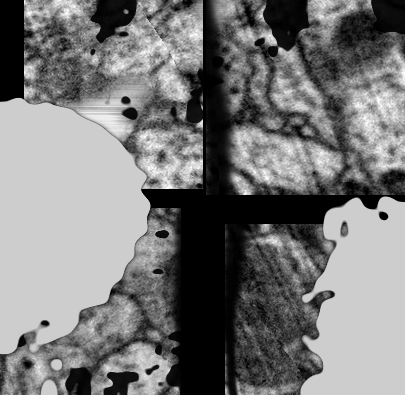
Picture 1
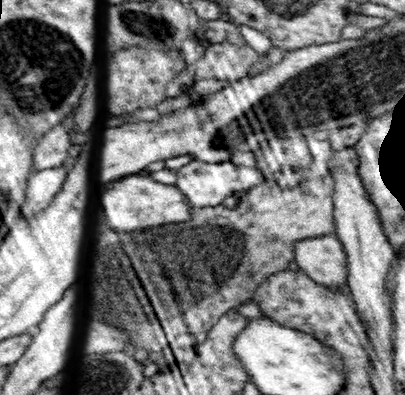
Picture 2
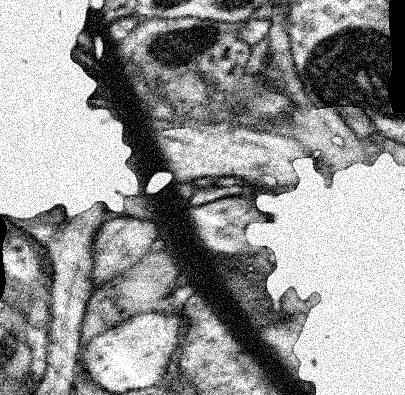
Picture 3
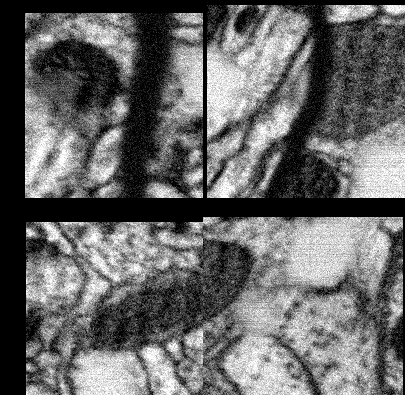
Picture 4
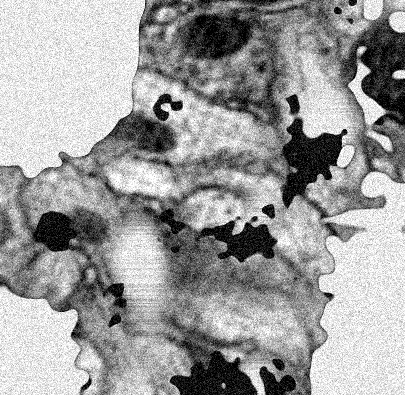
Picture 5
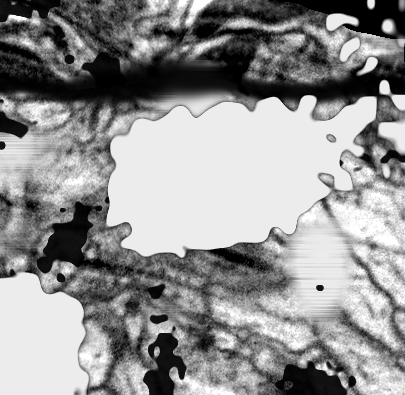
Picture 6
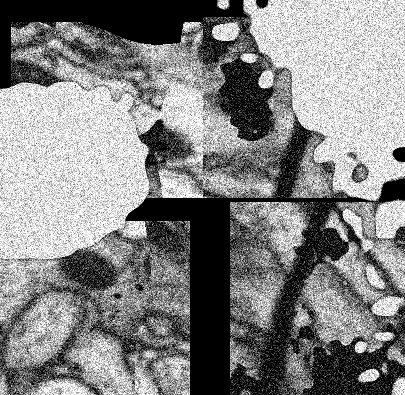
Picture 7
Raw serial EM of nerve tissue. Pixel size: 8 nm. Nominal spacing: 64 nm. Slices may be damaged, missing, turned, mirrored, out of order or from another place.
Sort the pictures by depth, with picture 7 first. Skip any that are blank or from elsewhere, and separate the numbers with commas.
7, 5, 6, 3, 2, 4, 1

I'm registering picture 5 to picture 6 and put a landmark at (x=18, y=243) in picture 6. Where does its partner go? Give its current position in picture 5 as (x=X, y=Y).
(x=18, y=256)

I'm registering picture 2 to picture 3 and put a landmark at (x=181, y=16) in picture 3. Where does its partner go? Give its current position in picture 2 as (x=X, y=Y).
(x=155, y=0)

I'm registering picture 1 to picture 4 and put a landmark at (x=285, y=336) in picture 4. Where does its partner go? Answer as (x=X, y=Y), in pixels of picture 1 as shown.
(x=101, y=346)

